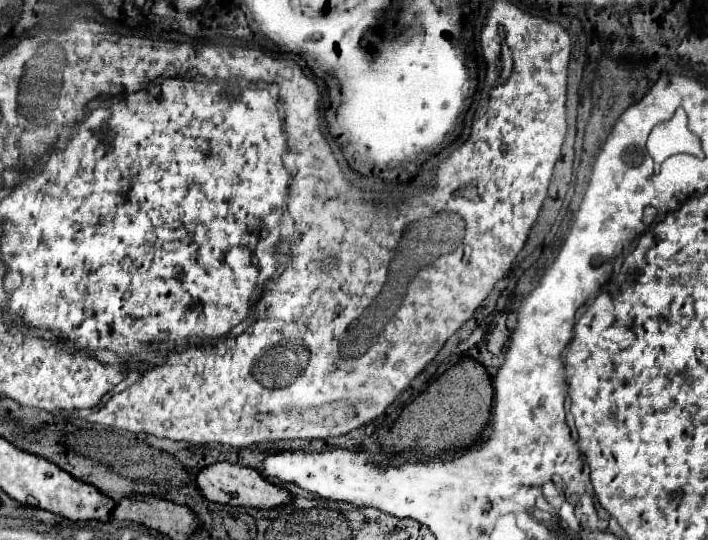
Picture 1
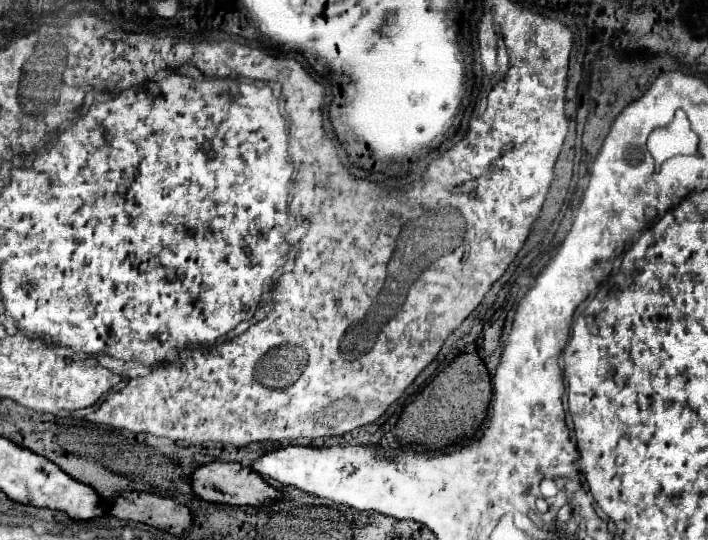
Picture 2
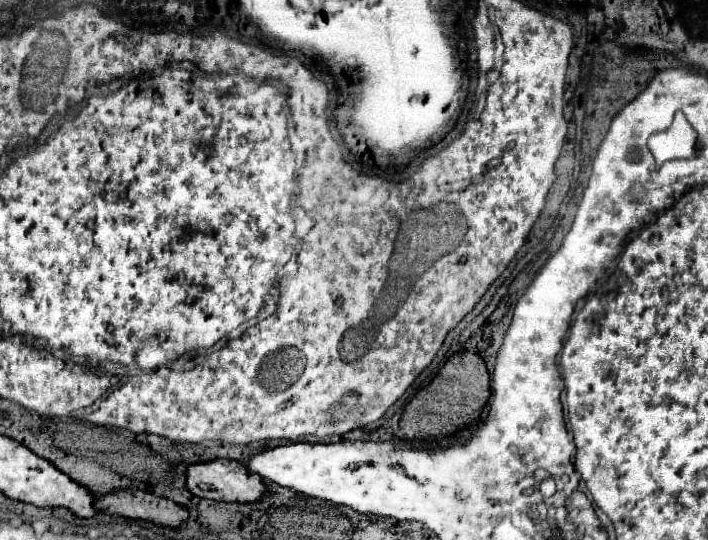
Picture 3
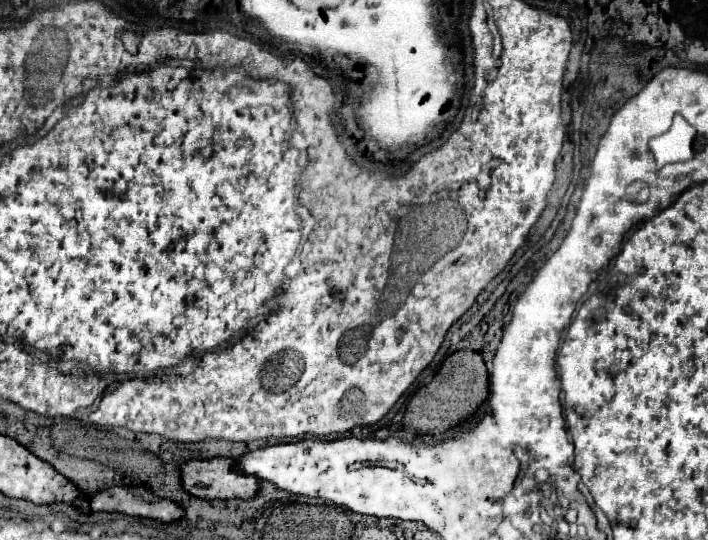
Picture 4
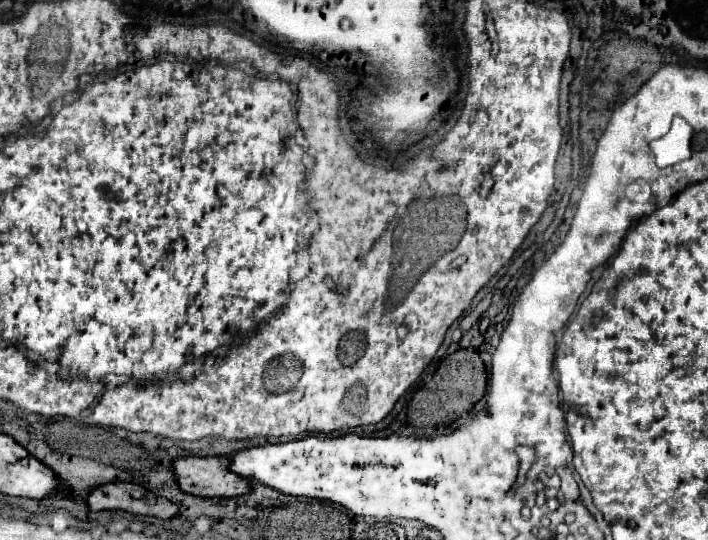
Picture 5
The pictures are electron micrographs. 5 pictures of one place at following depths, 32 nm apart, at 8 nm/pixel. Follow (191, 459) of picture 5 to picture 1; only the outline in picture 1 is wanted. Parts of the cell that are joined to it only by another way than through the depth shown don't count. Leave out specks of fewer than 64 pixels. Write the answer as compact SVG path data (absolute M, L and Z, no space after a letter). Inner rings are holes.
M218 462L208 468L204 468L198 474L198 488L210 502L228 504L228 506L248 506L248 508L278 508L290 502L290 492L282 486L276 486L268 482L260 472L252 468L244 468L238 464Z

